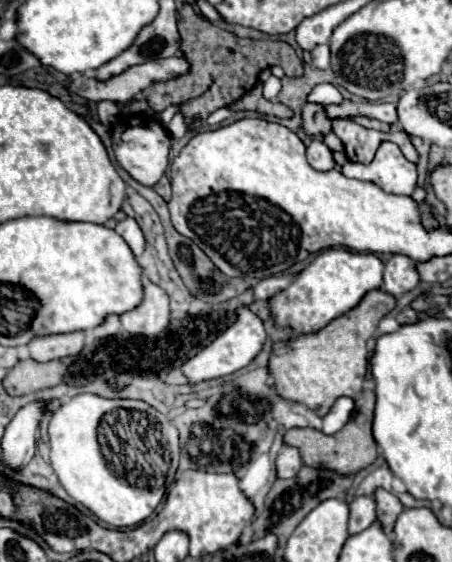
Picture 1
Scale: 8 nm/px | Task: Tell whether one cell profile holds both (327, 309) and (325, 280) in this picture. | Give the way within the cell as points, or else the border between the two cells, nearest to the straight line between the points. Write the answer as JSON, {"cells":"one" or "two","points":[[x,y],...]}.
{"cells":"one","points":[[329,295]]}

